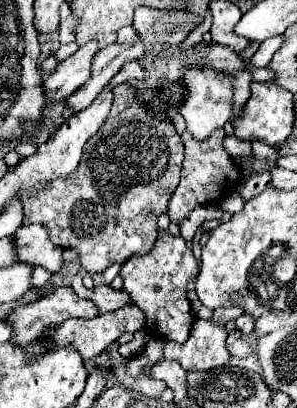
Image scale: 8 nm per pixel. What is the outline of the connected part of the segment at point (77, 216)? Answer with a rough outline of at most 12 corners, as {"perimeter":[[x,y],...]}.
{"perimeter":[[125,85],[71,175],[19,191],[103,273],[151,251],[179,185],[173,123]]}

